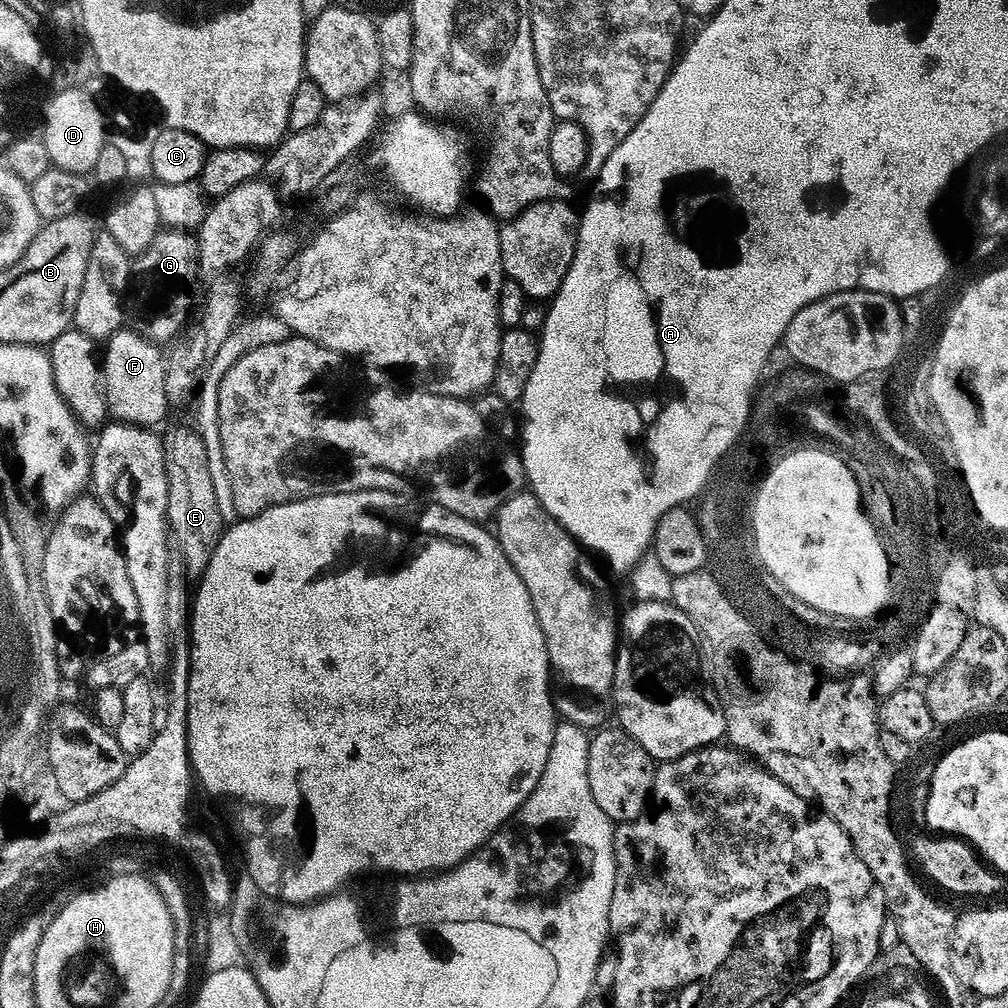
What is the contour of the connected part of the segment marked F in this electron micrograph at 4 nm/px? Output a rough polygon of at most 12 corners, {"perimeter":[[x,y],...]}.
{"perimeter":[[128,326],[103,345],[108,416],[155,429],[166,356]]}

